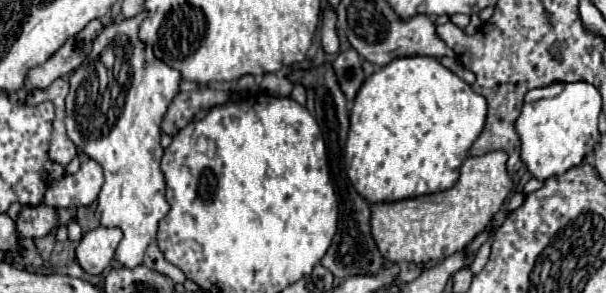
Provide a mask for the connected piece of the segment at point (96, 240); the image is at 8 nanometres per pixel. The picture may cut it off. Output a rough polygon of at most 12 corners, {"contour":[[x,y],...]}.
{"contour":[[96,227],[80,239],[76,261],[86,273],[110,267],[120,229]]}

